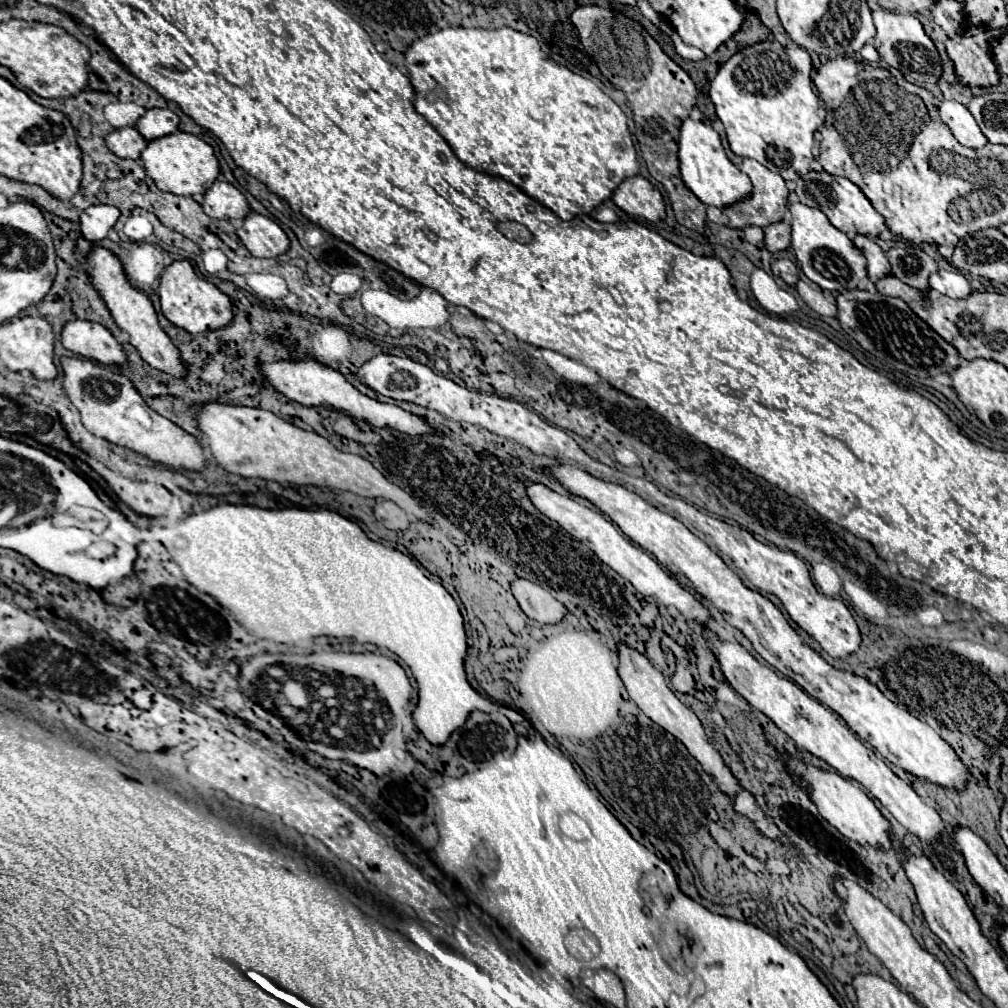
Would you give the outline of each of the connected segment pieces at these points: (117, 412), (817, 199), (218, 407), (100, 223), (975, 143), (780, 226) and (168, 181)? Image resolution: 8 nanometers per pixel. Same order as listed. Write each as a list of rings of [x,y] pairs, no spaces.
[[[60,357],[60,365],[64,369],[62,389],[70,403],[80,411],[82,425],[92,435],[102,437],[114,445],[128,447],[156,463],[170,465],[174,469],[204,469],[204,449],[198,445],[198,441],[170,419],[164,419],[154,409],[150,409],[126,375],[114,373],[86,357]]]
[[[810,171],[804,179],[804,187],[798,189],[796,187],[796,195],[800,199],[800,203],[808,205],[808,207],[818,207],[828,219],[830,223],[840,229],[842,233],[860,233],[860,235],[866,235],[870,239],[876,239],[884,229],[884,217],[870,205],[870,201],[866,199],[866,195],[848,179],[844,177],[832,177],[828,173],[816,173],[816,171]]]
[[[212,401],[198,407],[196,423],[212,449],[214,461],[228,473],[240,477],[272,479],[292,485],[332,487],[368,499],[390,499],[416,521],[428,525],[434,523],[430,511],[416,503],[416,499],[412,499],[412,495],[408,495],[404,489],[384,479],[384,475],[380,475],[380,471],[370,461],[360,455],[338,451],[328,439],[320,437],[318,433],[298,429],[270,411]]]
[[[92,205],[80,215],[80,231],[90,243],[102,241],[118,221],[120,211],[112,205]]]
[[[942,101],[938,109],[940,109],[942,123],[952,131],[952,135],[958,139],[958,143],[962,143],[964,147],[970,147],[970,149],[980,149],[988,143],[988,139],[982,135],[980,127],[976,123],[976,119],[962,103]]]
[[[784,221],[768,225],[764,229],[764,245],[770,253],[778,253],[790,247],[790,225],[786,225]]]
[[[184,131],[150,141],[142,153],[142,163],[146,167],[146,173],[154,179],[156,187],[174,195],[202,197],[220,175],[220,163],[214,155],[214,149],[196,135]]]

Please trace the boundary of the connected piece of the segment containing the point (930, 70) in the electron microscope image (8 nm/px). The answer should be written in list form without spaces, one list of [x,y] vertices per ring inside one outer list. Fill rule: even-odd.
[[[876,9],[872,13],[874,17],[874,25],[878,29],[876,39],[874,39],[874,47],[880,53],[880,57],[896,67],[898,71],[902,71],[902,75],[906,77],[906,81],[910,83],[926,83],[926,85],[936,85],[942,77],[942,63],[940,63],[940,53],[934,45],[934,41],[926,35],[922,23],[918,21],[916,15],[902,15],[902,13],[894,13],[888,9]]]

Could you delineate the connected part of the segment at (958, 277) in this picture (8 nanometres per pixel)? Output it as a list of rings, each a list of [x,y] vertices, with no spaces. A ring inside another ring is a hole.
[[[944,271],[930,275],[930,287],[952,297],[952,299],[966,299],[974,289],[968,279],[958,271]]]

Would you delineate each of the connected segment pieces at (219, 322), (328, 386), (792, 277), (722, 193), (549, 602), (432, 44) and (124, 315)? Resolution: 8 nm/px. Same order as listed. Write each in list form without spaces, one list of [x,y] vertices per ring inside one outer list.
[[[188,259],[174,261],[164,269],[164,273],[160,277],[158,295],[160,295],[160,305],[162,305],[164,317],[172,325],[176,325],[188,333],[204,333],[204,331],[222,329],[234,317],[230,299],[214,283],[200,279]]]
[[[304,359],[304,361],[274,361],[274,363],[262,363],[262,375],[266,377],[266,381],[270,385],[274,385],[280,393],[284,393],[288,399],[306,405],[306,407],[330,407],[330,409],[338,409],[344,411],[346,415],[366,421],[374,427],[392,427],[398,429],[402,433],[408,435],[424,435],[424,433],[434,433],[432,427],[428,427],[420,417],[390,405],[390,403],[380,403],[374,401],[362,393],[358,393],[346,379],[342,373],[324,367],[312,359]]]
[[[788,259],[774,261],[774,265],[772,265],[772,273],[774,273],[776,277],[782,277],[784,283],[790,285],[790,287],[794,287],[796,281],[798,281],[798,269],[796,269],[796,265],[794,265],[792,261],[788,261]]]
[[[690,117],[682,121],[680,125],[680,173],[686,187],[704,203],[704,205],[716,205],[726,207],[734,201],[746,197],[752,191],[752,183],[748,175],[744,175],[728,157],[722,147],[720,135],[714,131],[710,123],[692,121]]]
[[[516,579],[512,583],[512,591],[520,609],[538,623],[554,625],[568,617],[568,609],[536,583],[530,583],[526,579]]]
[[[448,27],[448,29],[440,29],[436,33],[428,33],[426,37],[414,39],[408,45],[404,57],[406,57],[404,65],[408,69],[408,79],[410,79],[410,83],[416,91],[416,97],[414,97],[416,111],[450,143],[456,157],[474,171],[488,173],[488,175],[494,175],[494,177],[502,177],[504,181],[516,185],[528,197],[536,199],[538,203],[548,207],[554,215],[558,215],[564,221],[570,221],[572,217],[590,213],[596,205],[600,205],[602,201],[606,201],[612,195],[612,191],[618,187],[618,183],[624,177],[638,173],[638,159],[636,159],[636,151],[634,151],[634,145],[632,145],[632,135],[630,135],[628,125],[626,125],[626,115],[622,113],[622,109],[606,93],[602,93],[590,79],[584,79],[584,77],[572,73],[570,69],[566,69],[564,65],[554,63],[542,51],[540,43],[532,35],[520,33],[512,27],[500,27],[500,29]]]
[[[92,247],[92,251],[86,255],[86,263],[88,263],[88,275],[90,275],[94,289],[98,291],[98,295],[106,303],[116,325],[124,333],[128,333],[128,341],[138,349],[140,357],[154,369],[160,369],[160,371],[170,373],[174,377],[184,377],[186,369],[184,369],[184,363],[180,361],[178,347],[162,331],[152,301],[128,281],[120,259],[106,247]]]

